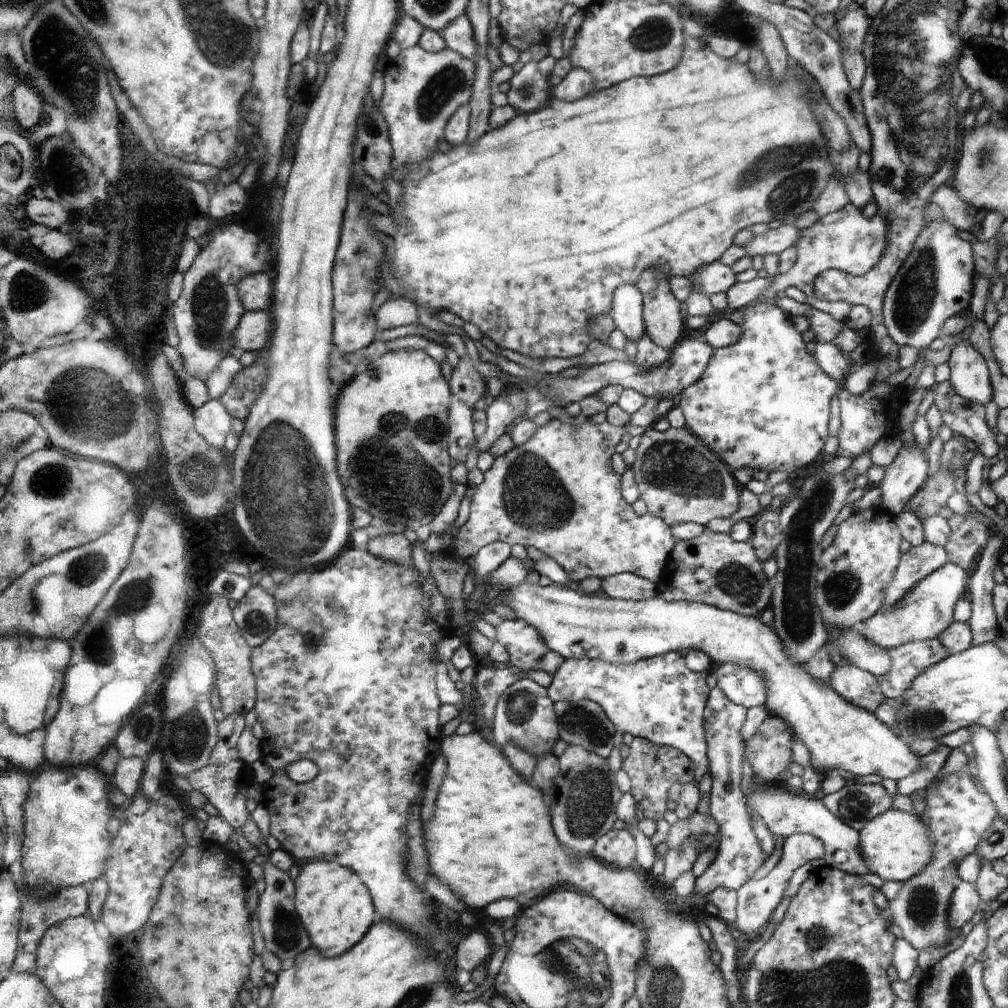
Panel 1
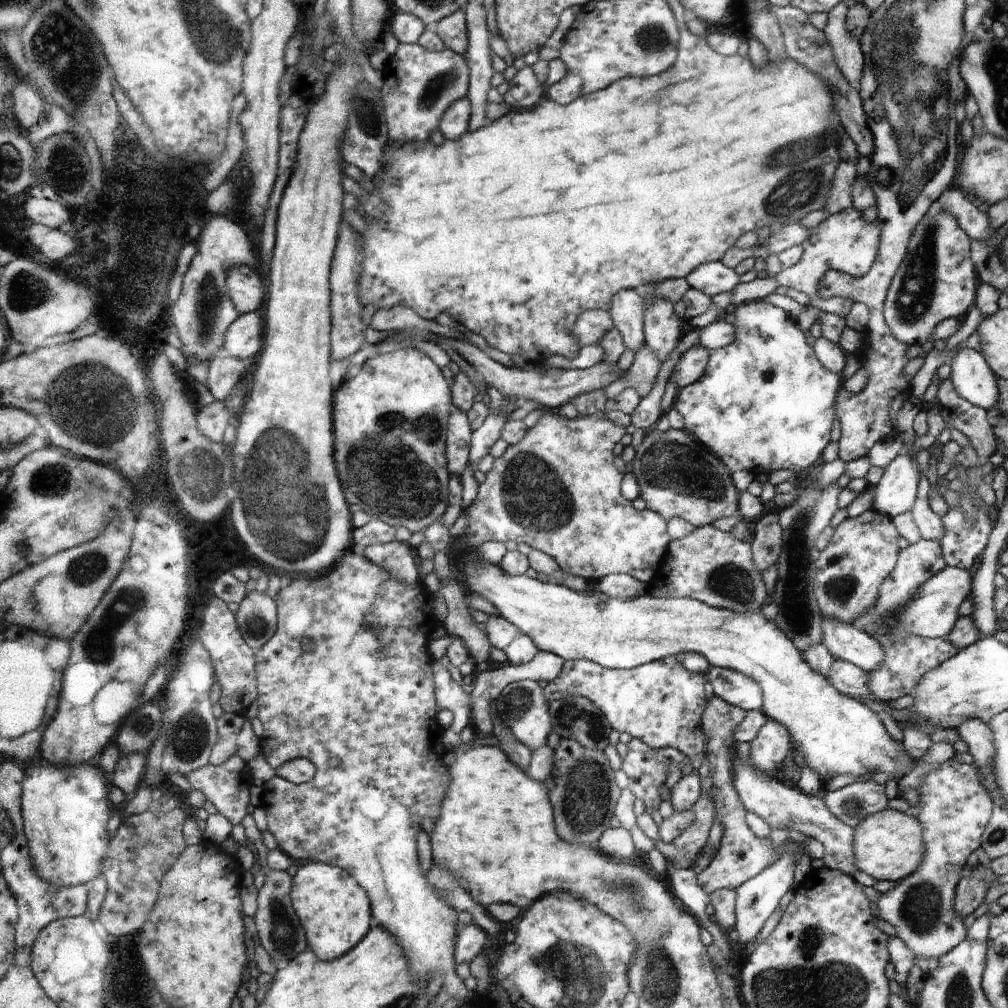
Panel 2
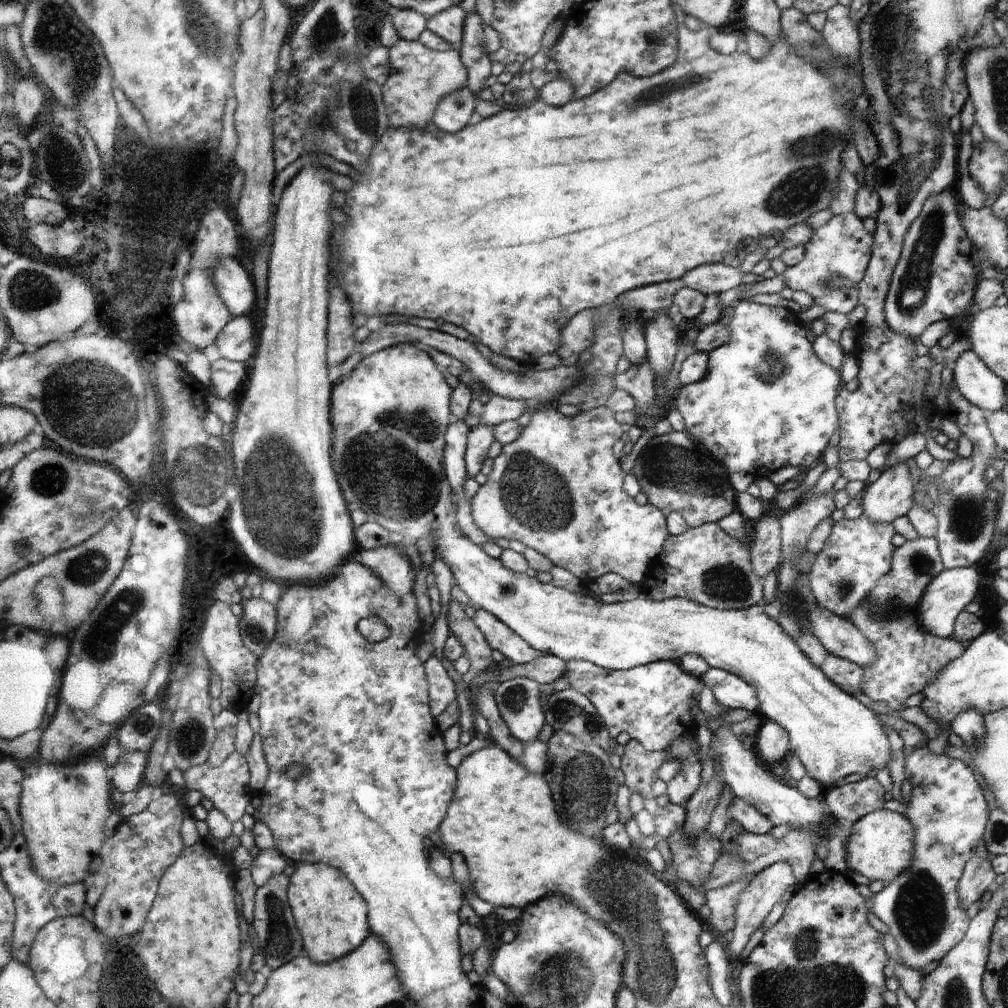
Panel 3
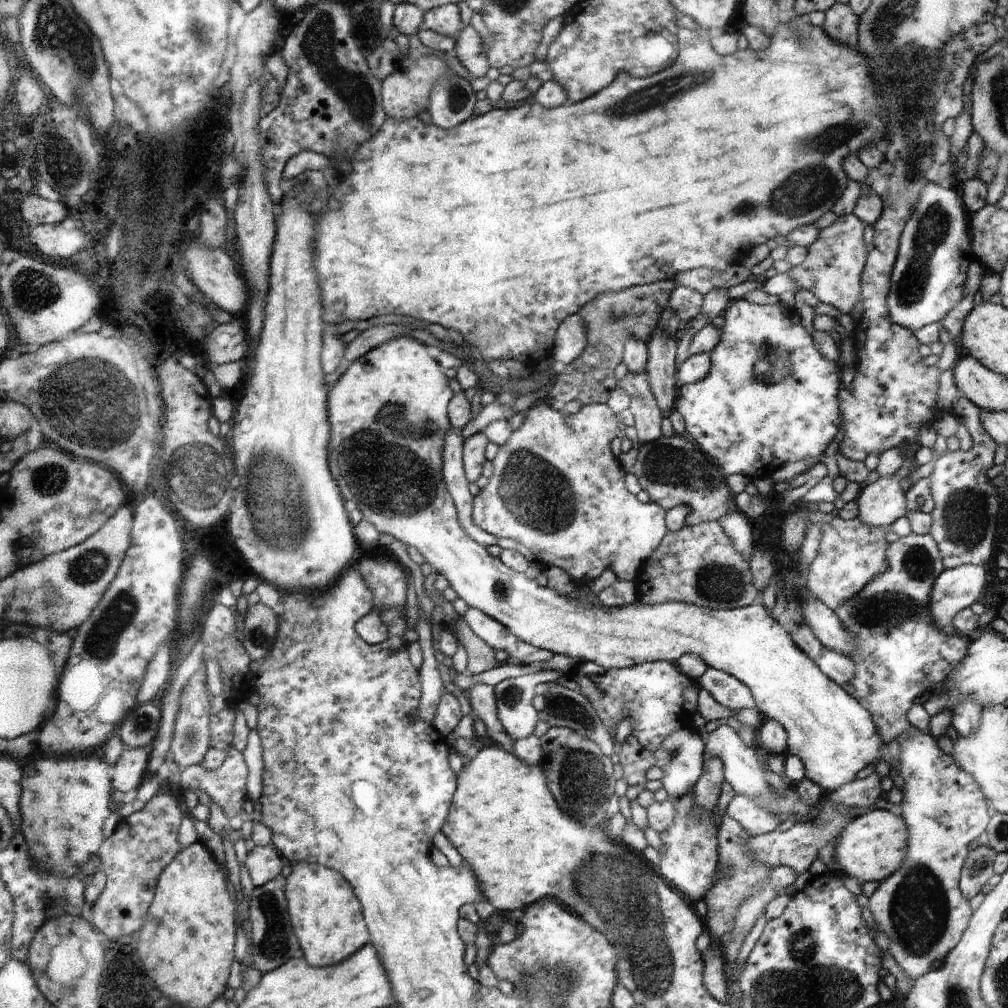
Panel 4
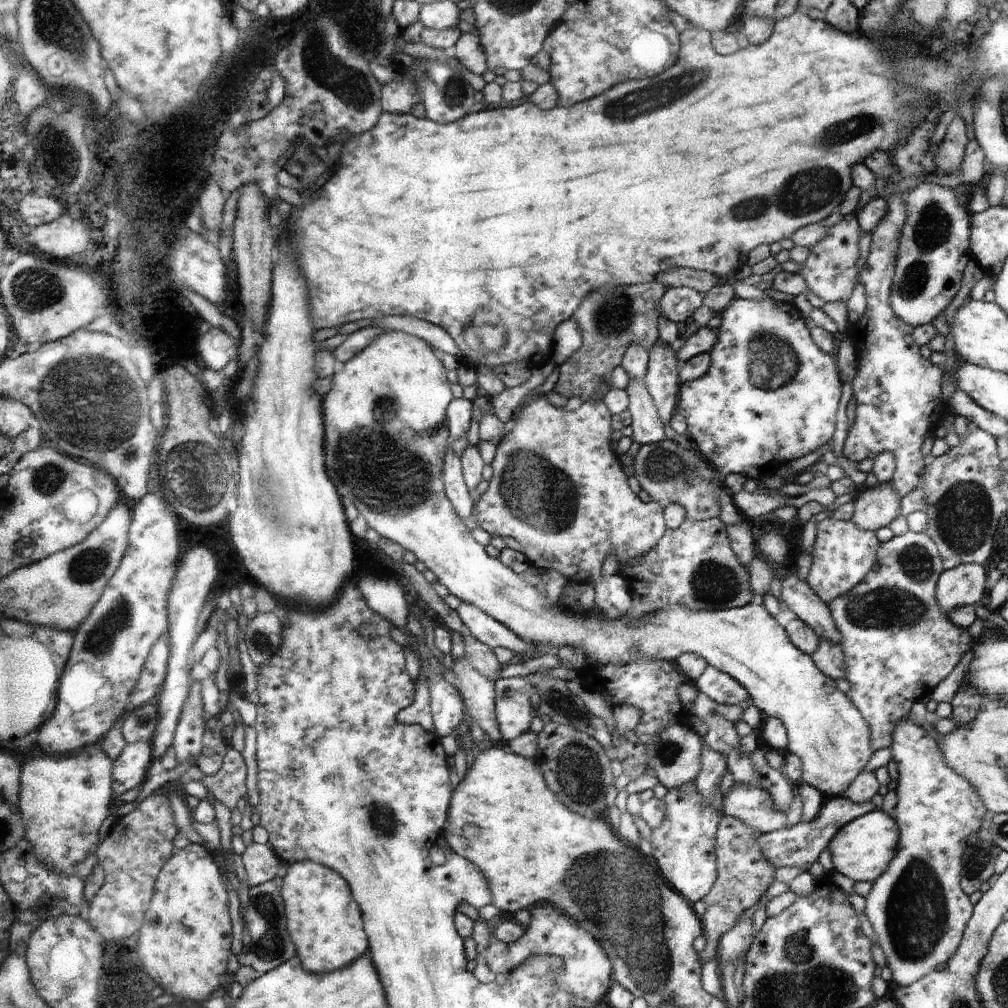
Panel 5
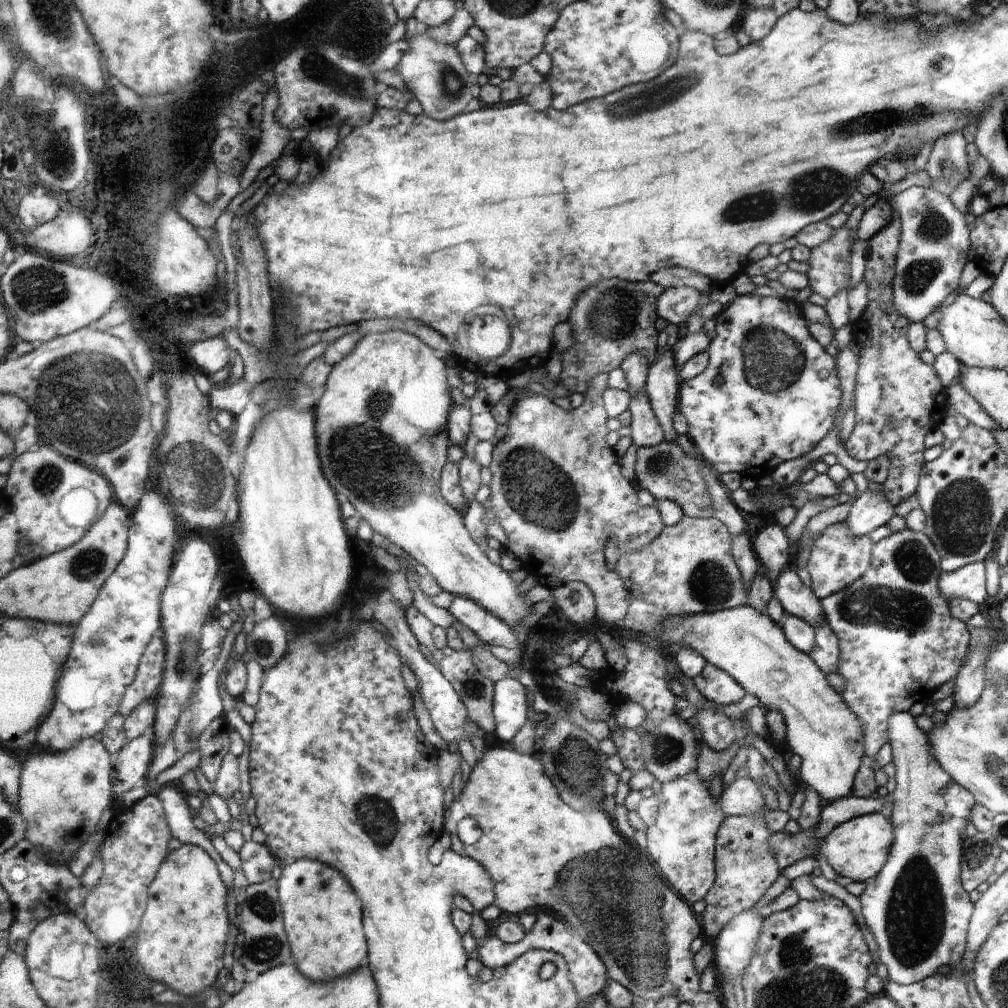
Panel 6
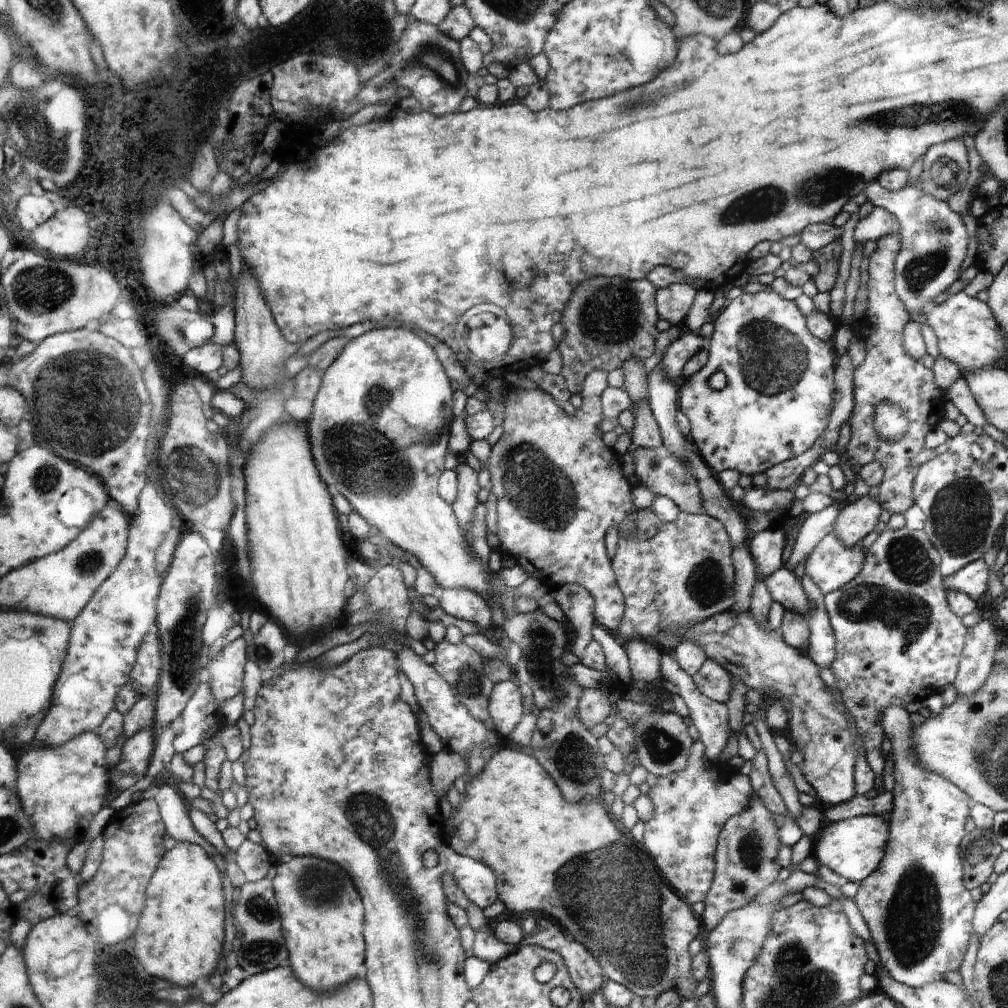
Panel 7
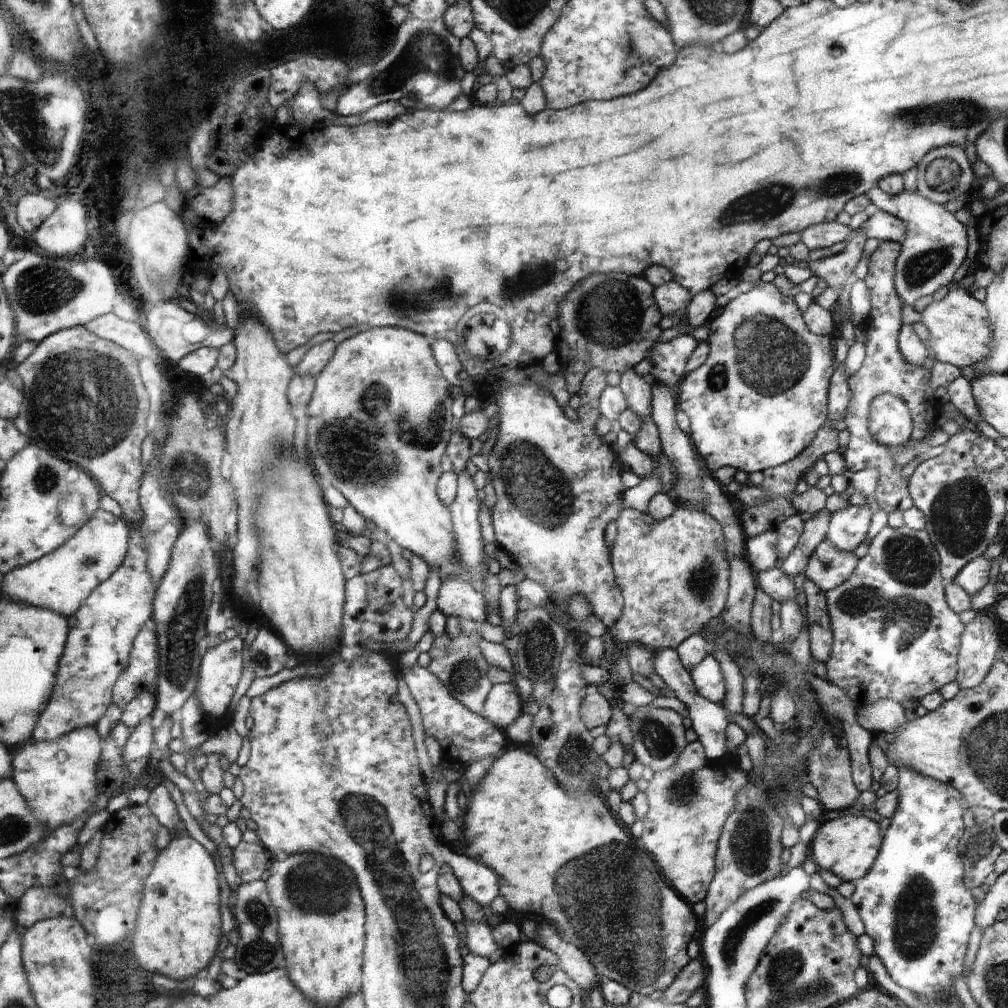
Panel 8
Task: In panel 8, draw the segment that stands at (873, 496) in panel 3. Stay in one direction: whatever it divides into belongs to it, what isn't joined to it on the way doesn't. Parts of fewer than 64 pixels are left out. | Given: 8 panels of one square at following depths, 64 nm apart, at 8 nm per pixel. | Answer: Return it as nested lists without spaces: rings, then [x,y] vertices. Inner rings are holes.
[[[849,505],[846,509],[832,513],[825,540],[837,550],[854,553],[862,543],[869,540],[872,516],[866,505]]]

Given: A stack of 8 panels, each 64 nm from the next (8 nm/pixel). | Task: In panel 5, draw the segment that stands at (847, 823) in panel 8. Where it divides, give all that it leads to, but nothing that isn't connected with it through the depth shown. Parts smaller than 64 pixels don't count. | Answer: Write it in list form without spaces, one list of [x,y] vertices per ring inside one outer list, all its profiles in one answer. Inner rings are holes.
[[[875,809],[842,826],[827,847],[832,854],[835,872],[848,876],[854,882],[873,883],[888,870],[892,860],[896,858],[899,846],[900,828],[893,814],[885,813],[882,809]]]

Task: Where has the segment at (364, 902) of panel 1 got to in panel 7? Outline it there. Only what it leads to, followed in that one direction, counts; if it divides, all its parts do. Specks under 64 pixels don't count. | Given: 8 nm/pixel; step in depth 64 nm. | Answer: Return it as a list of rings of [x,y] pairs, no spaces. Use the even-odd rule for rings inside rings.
[[[294,856],[290,862],[278,864],[272,885],[275,888],[275,899],[280,904],[284,940],[288,940],[288,956],[292,956],[290,966],[292,972],[296,972],[296,978],[314,992],[332,992],[354,978],[364,978],[364,908],[348,872],[328,860]]]

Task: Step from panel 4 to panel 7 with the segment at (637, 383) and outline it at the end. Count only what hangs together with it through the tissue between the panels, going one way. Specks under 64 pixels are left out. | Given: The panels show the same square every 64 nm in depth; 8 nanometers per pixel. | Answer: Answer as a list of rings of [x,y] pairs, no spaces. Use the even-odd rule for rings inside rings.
[[[648,404],[633,405],[631,410],[636,418],[634,429],[630,432],[632,444],[638,449],[650,451],[658,449],[663,441],[658,424]]]

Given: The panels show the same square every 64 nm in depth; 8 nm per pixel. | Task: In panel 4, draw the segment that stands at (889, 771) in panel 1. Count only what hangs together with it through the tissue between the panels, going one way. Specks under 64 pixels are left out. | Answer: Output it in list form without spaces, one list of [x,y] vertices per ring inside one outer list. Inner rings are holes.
[[[398,336],[384,342],[353,361],[328,394],[328,412],[332,412],[332,460],[328,460],[328,464],[332,464],[332,476],[340,480],[344,500],[356,502],[358,510],[364,510],[364,518],[382,534],[388,534],[408,547],[414,546],[421,557],[426,558],[428,564],[448,580],[450,588],[469,607],[481,610],[511,629],[526,644],[547,650],[550,654],[593,662],[608,670],[633,667],[648,661],[676,663],[688,653],[700,656],[709,667],[726,671],[751,689],[763,719],[774,719],[784,727],[787,752],[800,758],[805,778],[816,782],[825,796],[853,781],[866,764],[882,760],[880,748],[884,740],[880,738],[871,713],[794,644],[764,605],[711,610],[686,602],[671,601],[646,606],[636,601],[626,606],[606,608],[595,600],[586,603],[568,600],[568,595],[538,585],[536,580],[508,568],[499,557],[493,557],[486,547],[472,540],[460,526],[452,496],[444,482],[443,448],[451,428],[448,407],[453,398],[448,378],[440,372],[438,361],[428,354],[425,344],[410,336]]]

